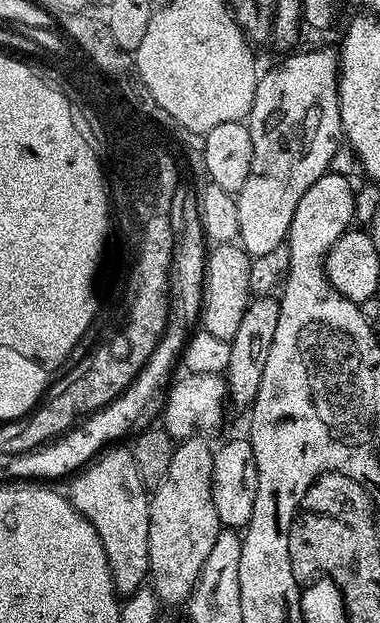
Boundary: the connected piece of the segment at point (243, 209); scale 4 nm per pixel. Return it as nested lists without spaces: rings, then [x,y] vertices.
[[[300,50],[258,77],[255,100],[249,109],[247,125],[253,149],[251,172],[247,172],[247,180],[243,180],[243,188],[236,191],[235,199],[239,245],[253,258],[274,251],[288,239],[293,213],[299,200],[303,200],[303,192],[307,192],[315,180],[330,173],[331,160],[343,142],[337,95],[338,55],[329,50]]]

